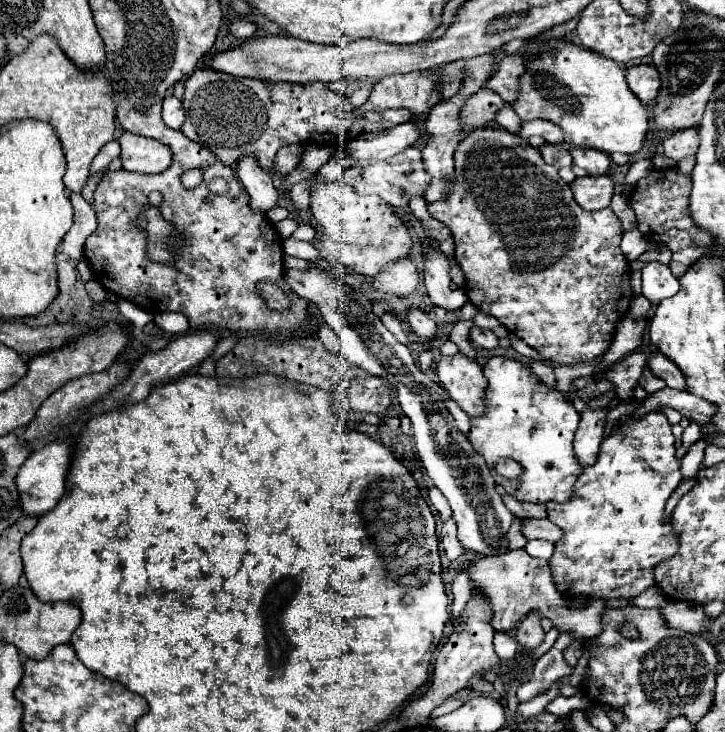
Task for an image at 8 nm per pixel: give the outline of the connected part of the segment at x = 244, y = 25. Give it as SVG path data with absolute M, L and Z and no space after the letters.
M234 19L230 25L230 33L238 39L248 39L256 31L256 25L250 23L248 19Z

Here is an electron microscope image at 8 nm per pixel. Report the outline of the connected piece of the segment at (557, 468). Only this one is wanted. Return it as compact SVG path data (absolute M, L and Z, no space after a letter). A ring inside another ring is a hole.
M492 357L484 365L488 381L484 391L484 413L470 419L468 439L490 467L494 481L518 501L528 503L568 503L574 497L574 483L582 473L582 465L574 453L574 435L580 415L572 401L560 389L544 385L534 371L514 359ZM502 457L514 459L522 465L522 475L506 479L494 471L494 463Z

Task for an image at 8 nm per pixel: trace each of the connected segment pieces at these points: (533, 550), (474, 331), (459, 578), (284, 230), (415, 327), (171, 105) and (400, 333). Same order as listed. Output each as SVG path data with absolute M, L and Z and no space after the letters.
M532 539L524 547L532 557L550 557L554 553L554 543L542 541L542 539Z
M478 327L470 329L470 341L474 347L480 347L480 349L496 349L500 345L500 339L492 331L478 329Z
M466 569L458 571L458 575L456 575L454 583L452 583L452 593L454 593L454 599L452 599L452 621L454 623L458 621L464 605L466 605L466 601L470 597L470 589L472 589L472 585L470 585L468 571Z
M284 219L280 221L280 223L274 224L277 234L280 235L283 240L289 238L289 236L293 234L297 227L298 224L294 223L292 219Z
M408 307L408 323L412 331L418 335L420 343L428 343L436 339L436 323L430 317L430 313L426 313L424 309Z
M166 97L164 107L162 107L162 119L170 129L180 129L180 125L184 123L182 101L176 97Z
M386 312L382 317L382 323L386 325L386 329L390 329L392 333L394 333L394 337L398 339L398 341L402 344L406 344L408 337L406 332L403 330L402 324L400 321L398 321L398 317L393 312Z

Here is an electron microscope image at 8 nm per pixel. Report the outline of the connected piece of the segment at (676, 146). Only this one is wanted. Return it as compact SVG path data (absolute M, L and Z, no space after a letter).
M684 129L680 133L674 133L664 141L662 153L674 161L682 161L686 157L696 155L696 131L694 129Z

